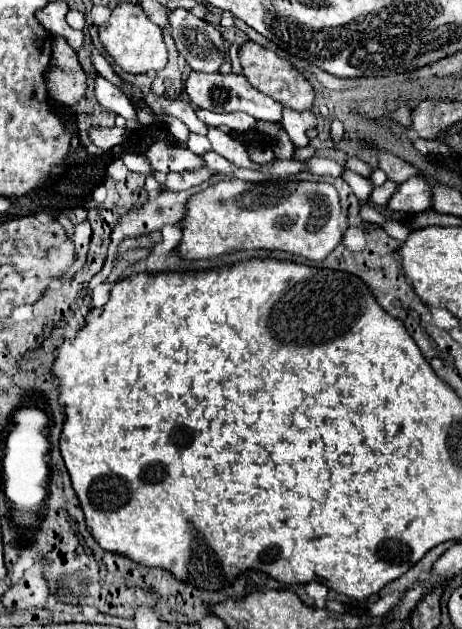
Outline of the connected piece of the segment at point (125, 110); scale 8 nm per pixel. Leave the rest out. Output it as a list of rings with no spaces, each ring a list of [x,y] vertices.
[[[100,75],[96,77],[94,93],[96,93],[96,99],[100,101],[102,107],[116,111],[116,113],[122,115],[126,121],[138,121],[138,123],[140,123],[136,111],[132,109],[130,99],[128,99],[118,87],[114,87],[110,81],[106,81],[106,79],[100,77]]]

